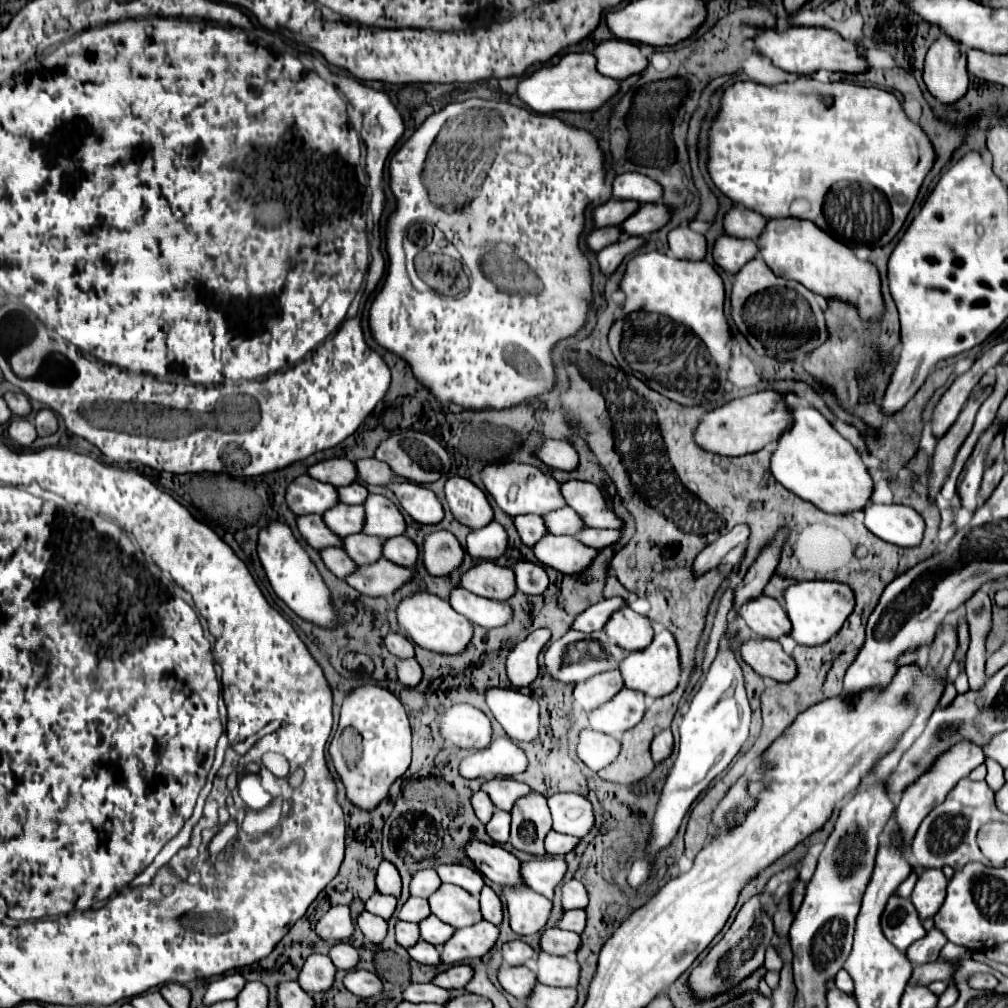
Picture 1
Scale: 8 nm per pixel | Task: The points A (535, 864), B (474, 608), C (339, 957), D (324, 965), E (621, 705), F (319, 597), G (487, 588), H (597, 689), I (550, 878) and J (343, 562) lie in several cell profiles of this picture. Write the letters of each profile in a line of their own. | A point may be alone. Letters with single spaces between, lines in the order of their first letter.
A I
B
C
D
E
F
G
H
J

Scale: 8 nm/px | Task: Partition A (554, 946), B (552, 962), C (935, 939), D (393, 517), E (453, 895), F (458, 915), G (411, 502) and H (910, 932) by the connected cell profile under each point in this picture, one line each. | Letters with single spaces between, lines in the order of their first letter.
A
B
C
D
E F
G
H

